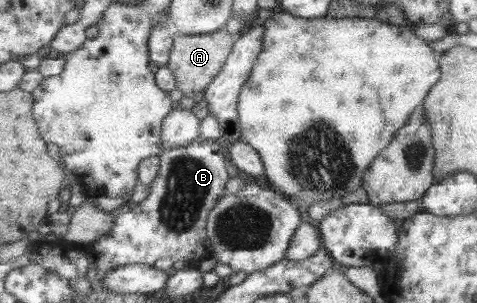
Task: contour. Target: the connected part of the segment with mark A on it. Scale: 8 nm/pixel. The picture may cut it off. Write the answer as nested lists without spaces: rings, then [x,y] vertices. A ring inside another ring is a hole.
[[[225,29],[207,35],[191,36],[180,33],[175,35],[174,48],[168,66],[175,73],[178,89],[184,96],[192,96],[197,91],[204,91],[213,83],[213,80],[222,72],[237,40],[237,35]]]

